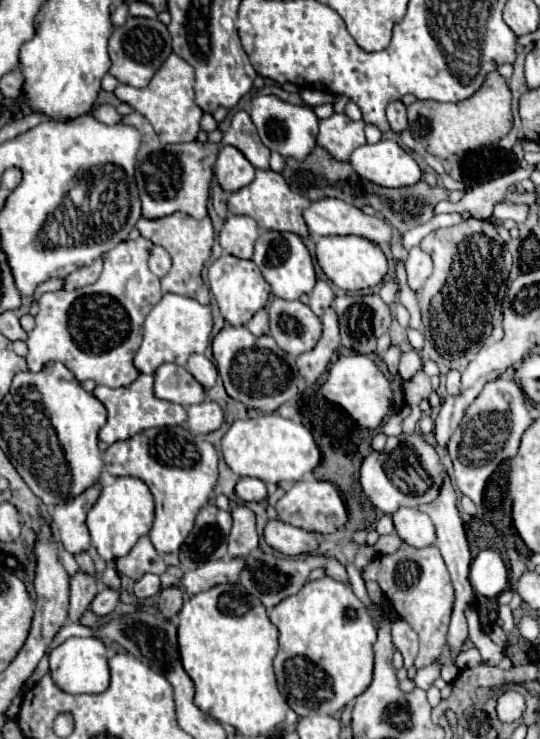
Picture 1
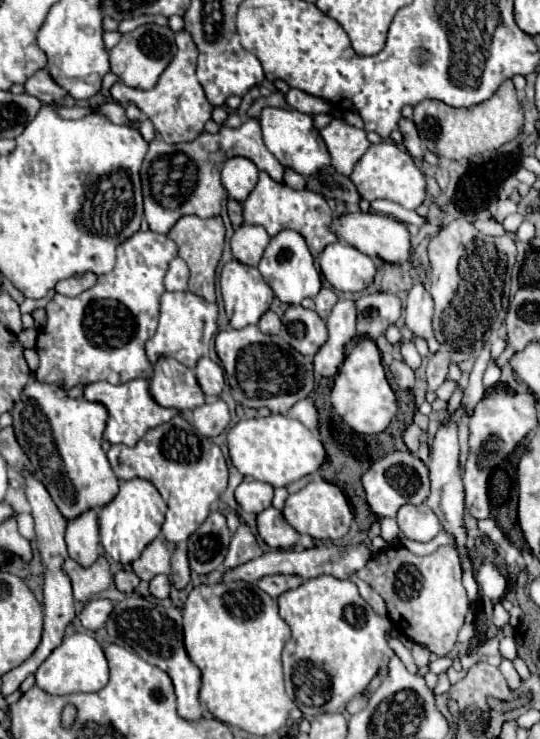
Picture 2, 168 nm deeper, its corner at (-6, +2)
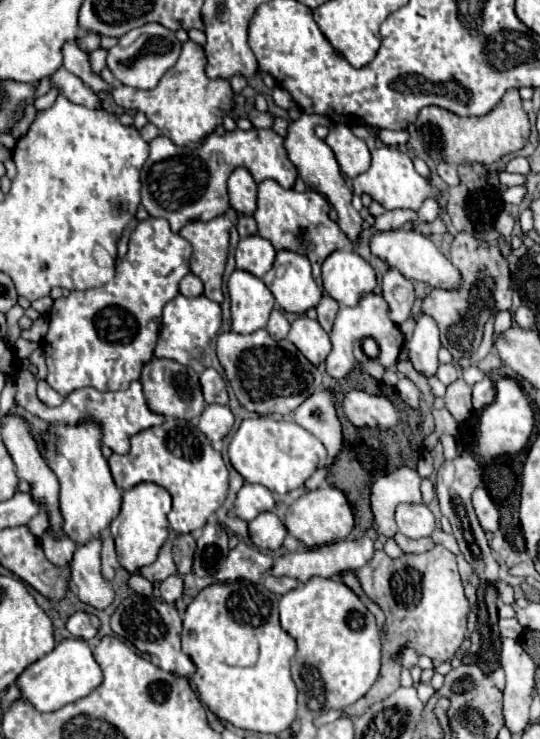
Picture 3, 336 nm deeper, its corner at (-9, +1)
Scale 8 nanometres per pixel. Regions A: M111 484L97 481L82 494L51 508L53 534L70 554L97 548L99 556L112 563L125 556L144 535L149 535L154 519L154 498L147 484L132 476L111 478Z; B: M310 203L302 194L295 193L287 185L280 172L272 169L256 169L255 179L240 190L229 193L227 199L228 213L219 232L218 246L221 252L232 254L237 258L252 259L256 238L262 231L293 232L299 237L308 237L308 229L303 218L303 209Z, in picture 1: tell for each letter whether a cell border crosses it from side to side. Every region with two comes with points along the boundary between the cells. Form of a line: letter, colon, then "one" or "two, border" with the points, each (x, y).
A: two, border (103, 482), (97, 499), (89, 508), (85, 517), (85, 523), (91, 536), (92, 547)
B: two, border (228, 213), (246, 214), (256, 223), (261, 231)

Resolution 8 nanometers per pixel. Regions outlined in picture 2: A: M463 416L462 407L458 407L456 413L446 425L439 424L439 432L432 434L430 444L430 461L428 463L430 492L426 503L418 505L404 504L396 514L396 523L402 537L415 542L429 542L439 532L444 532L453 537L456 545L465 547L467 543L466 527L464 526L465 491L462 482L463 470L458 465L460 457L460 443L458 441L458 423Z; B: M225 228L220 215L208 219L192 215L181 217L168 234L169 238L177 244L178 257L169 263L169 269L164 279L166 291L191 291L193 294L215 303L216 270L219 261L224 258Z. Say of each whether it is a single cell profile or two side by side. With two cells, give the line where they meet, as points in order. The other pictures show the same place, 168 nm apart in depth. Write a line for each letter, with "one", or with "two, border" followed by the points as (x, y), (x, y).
A: two, border (426, 502), (426, 505), (435, 514), (443, 529)
B: two, border (178, 257), (186, 264), (189, 270), (188, 290)

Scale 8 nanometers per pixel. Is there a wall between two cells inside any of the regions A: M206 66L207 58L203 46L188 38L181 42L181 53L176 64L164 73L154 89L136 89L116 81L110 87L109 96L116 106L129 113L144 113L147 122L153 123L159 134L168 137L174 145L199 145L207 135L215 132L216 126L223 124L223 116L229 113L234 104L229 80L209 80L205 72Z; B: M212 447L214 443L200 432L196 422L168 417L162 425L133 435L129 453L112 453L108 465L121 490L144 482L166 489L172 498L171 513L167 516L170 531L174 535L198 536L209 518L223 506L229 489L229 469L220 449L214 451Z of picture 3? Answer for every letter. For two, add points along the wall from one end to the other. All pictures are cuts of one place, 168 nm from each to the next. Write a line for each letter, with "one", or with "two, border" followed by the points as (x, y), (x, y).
A: one
B: one

